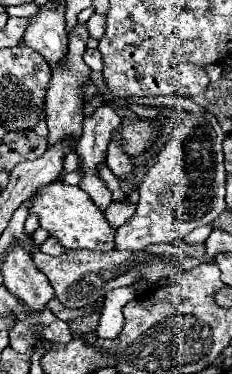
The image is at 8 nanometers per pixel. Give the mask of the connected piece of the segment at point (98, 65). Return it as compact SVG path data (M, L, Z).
M86 50L84 52L84 62L92 68L92 70L96 70L96 72L100 72L102 70L102 56L100 56L100 52L98 50Z

